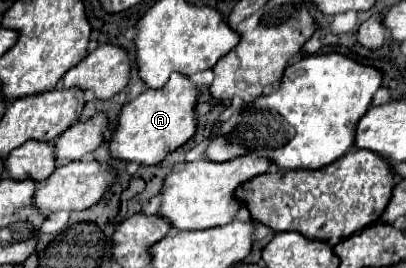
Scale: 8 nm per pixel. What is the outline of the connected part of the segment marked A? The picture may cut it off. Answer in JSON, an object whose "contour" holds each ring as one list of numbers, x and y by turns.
{"contour":[[173,73,161,89,147,89,129,101,121,115,119,125,111,137,111,155,125,161,153,165,163,161,171,151,185,145,197,131,197,85,183,73]]}

